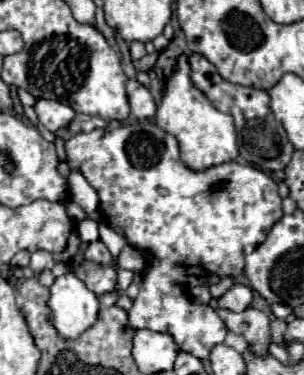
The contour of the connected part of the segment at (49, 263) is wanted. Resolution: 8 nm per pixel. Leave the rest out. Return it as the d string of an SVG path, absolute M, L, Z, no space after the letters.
M36 250L34 254L32 254L32 260L30 260L30 270L38 276L42 270L46 270L46 268L54 268L54 258L52 258L52 254L50 252L46 252L46 250Z

